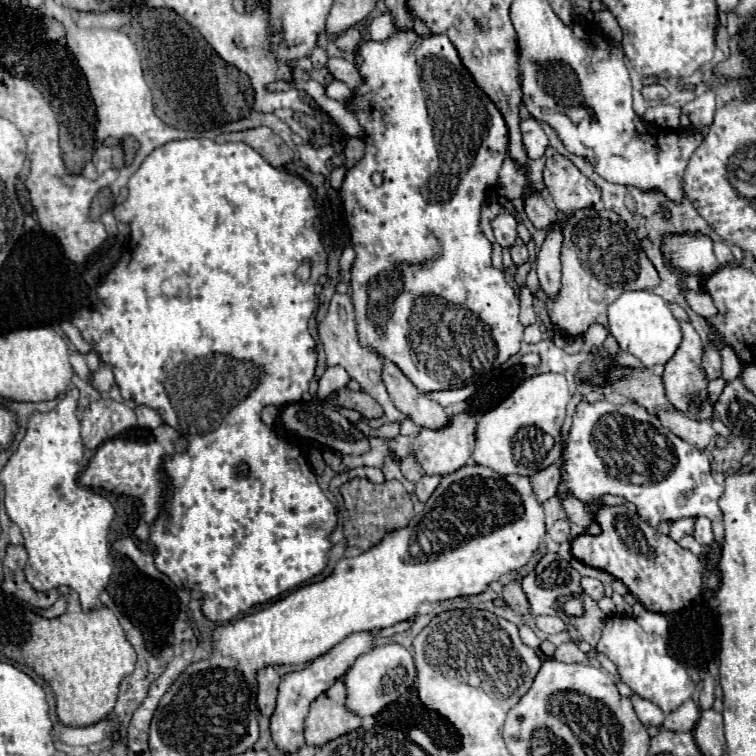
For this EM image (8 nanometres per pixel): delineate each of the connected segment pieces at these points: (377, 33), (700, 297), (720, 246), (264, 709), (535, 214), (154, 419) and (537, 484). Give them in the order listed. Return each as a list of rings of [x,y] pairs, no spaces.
[[[384,12],[372,20],[372,24],[362,32],[362,36],[372,40],[384,40],[392,32],[394,32],[394,16],[390,12]]]
[[[684,292],[684,296],[686,296],[686,302],[690,304],[690,308],[694,312],[698,312],[700,316],[704,316],[704,318],[716,316],[716,306],[708,292],[704,292],[704,294],[702,292]]]
[[[724,242],[714,243],[714,253],[719,264],[725,265],[733,261],[732,252]]]
[[[268,666],[268,668],[262,668],[260,672],[256,672],[256,680],[258,680],[258,708],[260,708],[262,716],[270,718],[274,712],[274,706],[276,706],[280,674],[272,666]]]
[[[534,192],[526,198],[526,214],[536,228],[550,228],[558,220],[558,214],[548,206],[546,198],[540,192]]]
[[[138,406],[136,408],[136,416],[138,416],[138,426],[142,426],[142,428],[154,430],[154,428],[164,424],[162,418],[152,408],[146,408],[146,406]]]
[[[554,462],[552,466],[540,470],[536,476],[530,478],[532,482],[532,488],[534,488],[534,494],[540,502],[552,498],[556,494],[556,488],[558,488],[558,482],[560,482],[560,464]]]

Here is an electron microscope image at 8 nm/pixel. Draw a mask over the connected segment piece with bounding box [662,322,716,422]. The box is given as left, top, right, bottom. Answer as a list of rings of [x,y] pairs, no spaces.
[[[680,322],[680,324],[682,324],[682,334],[684,334],[682,344],[678,346],[676,354],[668,360],[668,364],[664,366],[664,374],[662,374],[666,398],[678,412],[682,412],[684,416],[688,416],[692,420],[698,420],[698,422],[714,420],[716,412],[714,412],[714,404],[708,398],[708,376],[704,376],[704,368],[702,368],[704,344],[702,344],[698,332],[692,328],[692,324],[688,324],[688,322]]]

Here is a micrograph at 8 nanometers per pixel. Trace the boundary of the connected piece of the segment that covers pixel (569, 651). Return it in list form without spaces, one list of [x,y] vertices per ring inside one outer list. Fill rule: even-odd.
[[[570,640],[570,642],[562,644],[562,646],[558,646],[552,658],[558,660],[558,662],[582,662],[586,658],[586,654],[580,652],[580,648]]]

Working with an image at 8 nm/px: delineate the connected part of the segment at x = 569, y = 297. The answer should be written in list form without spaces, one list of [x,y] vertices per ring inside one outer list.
[[[582,208],[576,210],[570,220],[564,226],[564,244],[562,244],[562,286],[560,292],[550,298],[544,294],[542,288],[538,288],[534,292],[536,298],[540,298],[546,304],[548,316],[552,320],[552,324],[564,334],[564,336],[580,336],[588,330],[590,324],[598,322],[604,328],[608,328],[606,324],[606,308],[608,304],[612,304],[624,290],[652,290],[660,284],[658,272],[652,266],[652,262],[648,260],[648,256],[644,254],[644,250],[640,248],[640,242],[634,234],[634,230],[630,230],[626,226],[626,222],[616,214],[616,212],[598,212],[594,208]]]

